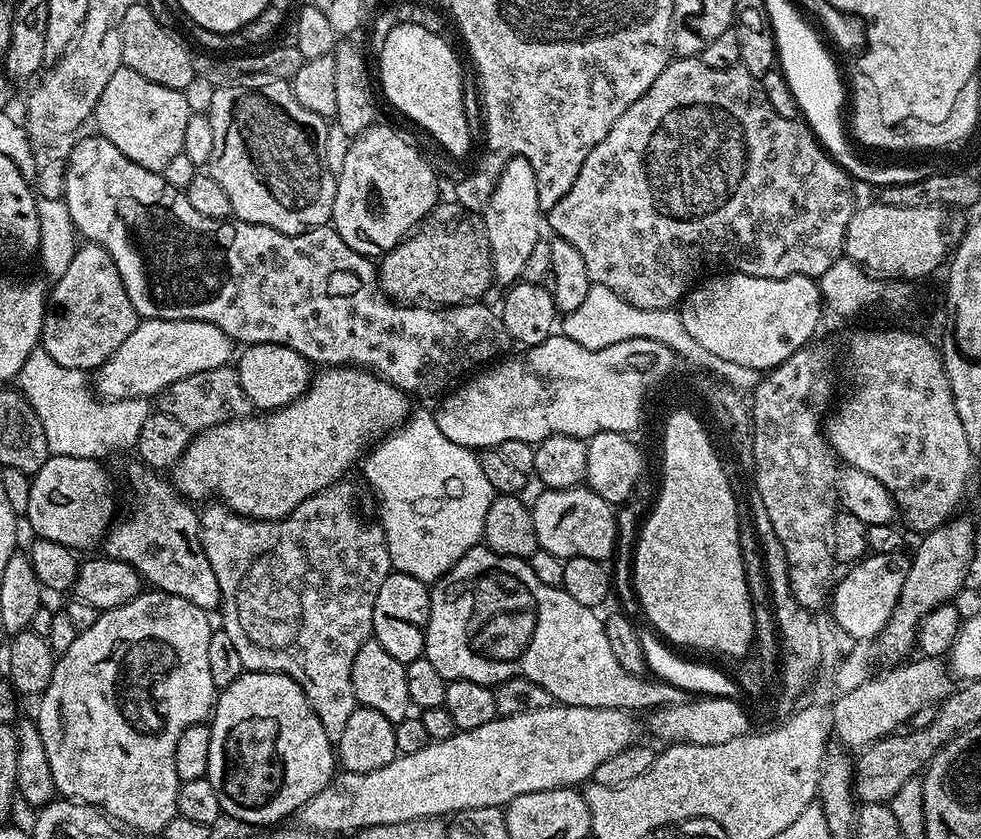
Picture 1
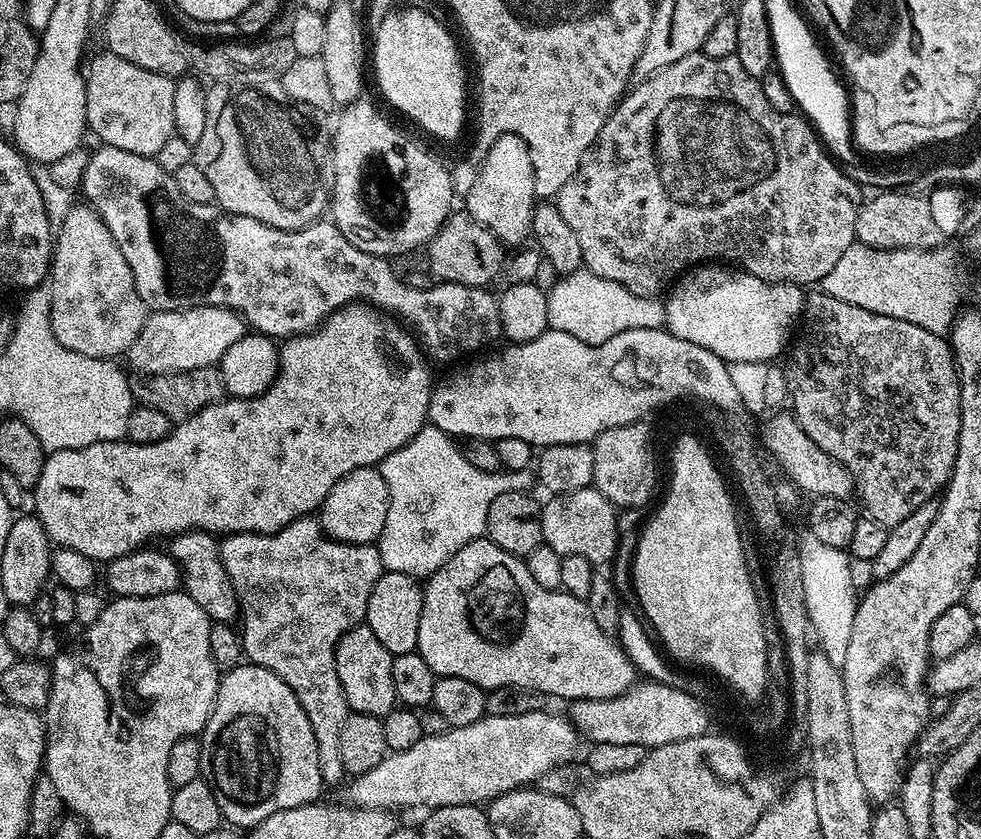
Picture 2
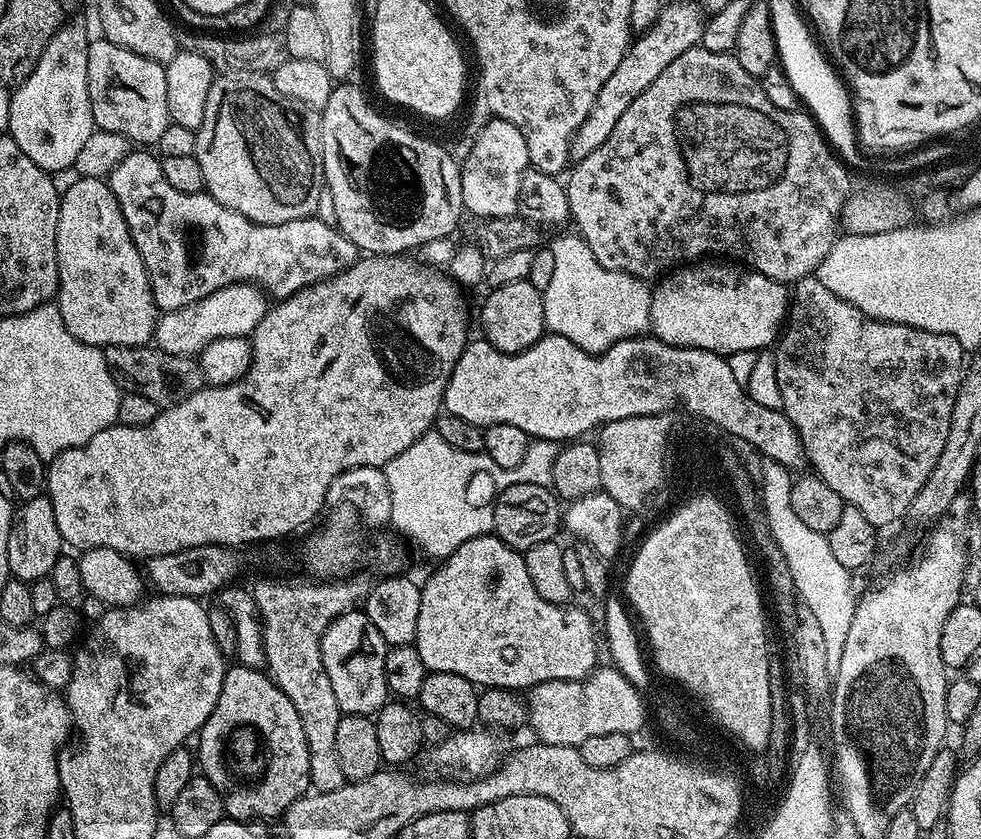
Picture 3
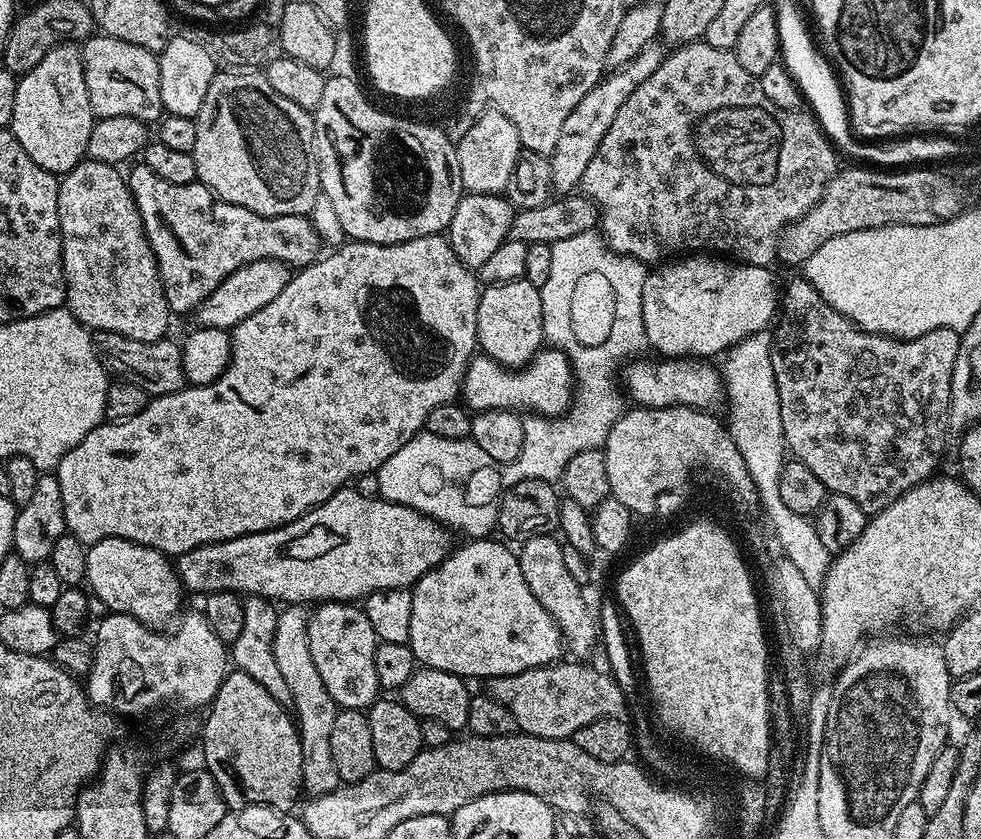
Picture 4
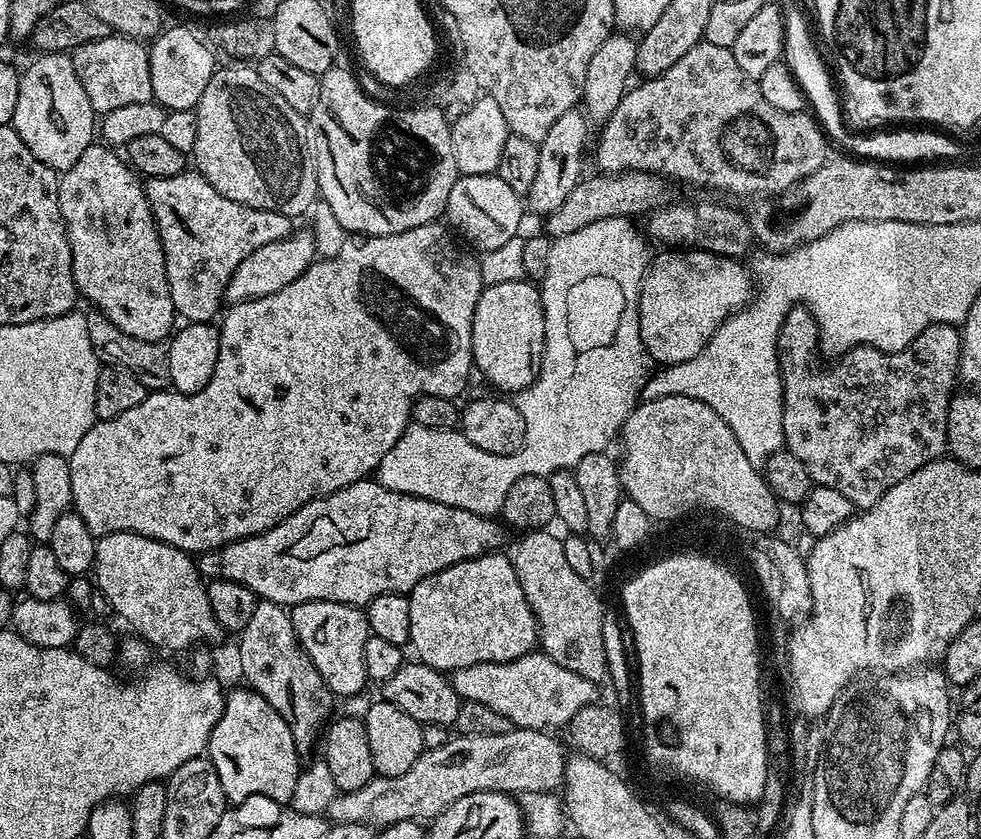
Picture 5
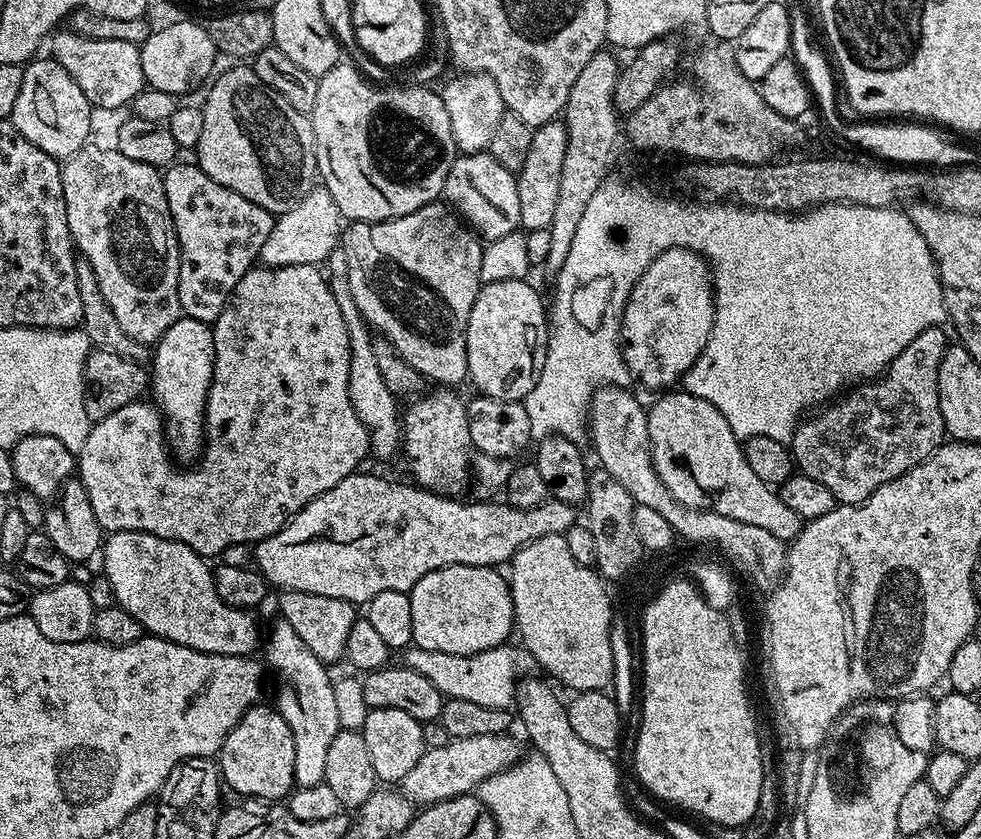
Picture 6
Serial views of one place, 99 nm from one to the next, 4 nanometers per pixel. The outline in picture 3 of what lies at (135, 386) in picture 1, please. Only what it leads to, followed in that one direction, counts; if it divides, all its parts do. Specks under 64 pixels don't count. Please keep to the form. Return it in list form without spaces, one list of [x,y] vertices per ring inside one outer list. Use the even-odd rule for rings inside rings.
[[[249,283],[231,284],[222,290],[214,290],[214,294],[190,306],[163,313],[156,322],[155,347],[172,356],[195,357],[206,345],[218,338],[251,337],[269,307],[270,300],[263,288]]]

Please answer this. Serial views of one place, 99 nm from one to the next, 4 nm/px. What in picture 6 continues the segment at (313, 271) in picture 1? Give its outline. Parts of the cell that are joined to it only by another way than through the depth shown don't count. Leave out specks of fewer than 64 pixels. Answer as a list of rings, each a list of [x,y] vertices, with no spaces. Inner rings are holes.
[[[173,163],[163,173],[166,202],[170,206],[170,214],[180,247],[178,302],[181,313],[187,319],[211,326],[228,305],[228,299],[240,279],[260,260],[262,246],[266,246],[266,238],[270,238],[274,216],[262,206],[242,198],[242,194],[234,194],[234,190],[226,190],[226,186],[218,186],[218,182],[214,182],[214,178],[210,178],[203,172],[199,164],[180,163]]]

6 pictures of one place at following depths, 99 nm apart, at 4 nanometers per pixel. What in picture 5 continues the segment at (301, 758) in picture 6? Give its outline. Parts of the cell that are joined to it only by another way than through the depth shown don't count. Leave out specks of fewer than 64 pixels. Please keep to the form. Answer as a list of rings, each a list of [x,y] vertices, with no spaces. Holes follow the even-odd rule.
[[[257,599],[254,615],[251,616],[249,624],[239,632],[238,640],[240,672],[249,680],[245,681],[255,692],[262,694],[262,698],[266,698],[266,702],[270,702],[270,706],[274,706],[278,714],[282,714],[294,734],[294,746],[299,756],[311,757],[312,747],[316,740],[318,744],[322,729],[330,720],[330,693],[318,670],[300,647],[289,609],[283,604]]]

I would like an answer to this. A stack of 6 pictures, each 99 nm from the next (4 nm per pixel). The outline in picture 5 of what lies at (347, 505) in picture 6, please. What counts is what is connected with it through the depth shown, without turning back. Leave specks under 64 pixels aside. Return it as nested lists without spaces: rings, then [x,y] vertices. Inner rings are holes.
[[[369,478],[354,482],[337,492],[331,492],[328,496],[320,496],[317,500],[311,500],[309,504],[302,506],[294,514],[290,514],[290,518],[286,518],[281,524],[270,530],[261,532],[259,536],[247,536],[241,540],[224,544],[221,548],[213,548],[211,552],[203,553],[199,557],[198,567],[201,576],[205,578],[238,582],[249,588],[259,599],[269,600],[275,604],[291,606],[302,602],[310,602],[311,600],[325,600],[326,602],[366,606],[374,598],[378,598],[378,594],[390,594],[391,592],[407,594],[411,592],[414,586],[418,586],[418,582],[422,582],[422,578],[426,578],[430,574],[438,574],[438,570],[446,570],[463,560],[472,560],[476,556],[486,556],[489,552],[499,549],[501,547],[499,544],[504,540],[503,530],[505,531],[499,519],[490,516],[479,516],[470,510],[446,506],[442,502],[434,502],[433,500],[418,498],[401,492],[392,492],[386,486],[382,486],[379,480]]]

